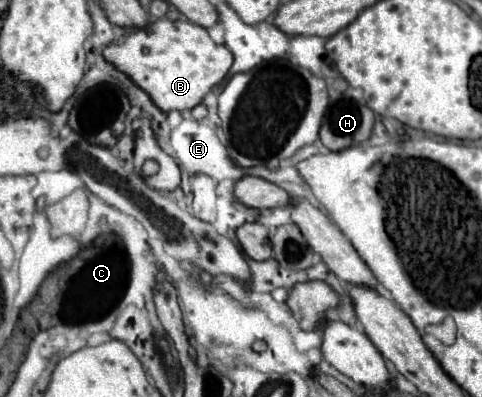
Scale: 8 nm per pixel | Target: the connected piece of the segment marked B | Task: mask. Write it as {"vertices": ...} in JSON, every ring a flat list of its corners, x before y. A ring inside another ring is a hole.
{"vertices":[[163,18,149,22,145,28,125,28,123,32,125,38,119,44,107,44,103,56,145,90,161,112,183,112,197,106,227,76,233,64,233,54,223,44,215,44,207,30,193,22,171,22]]}

